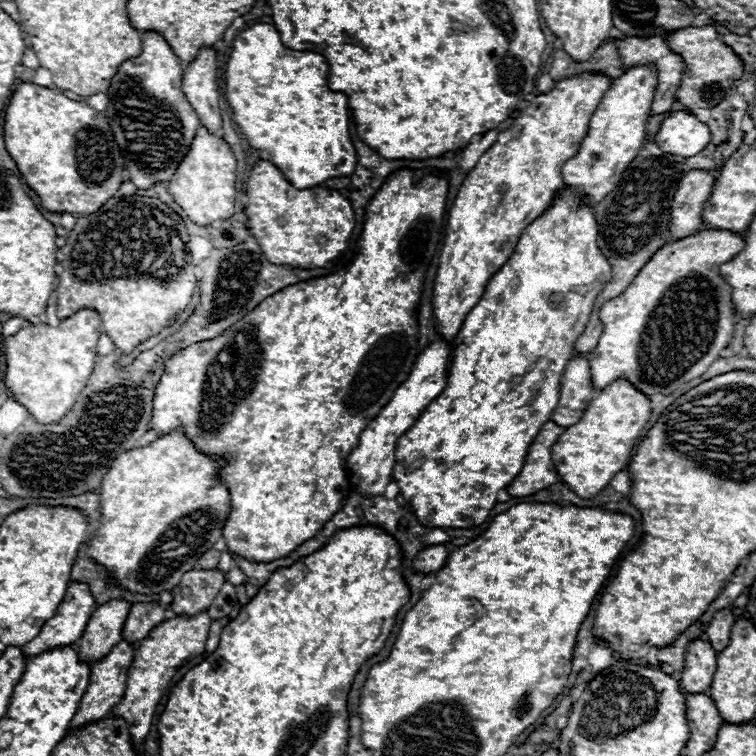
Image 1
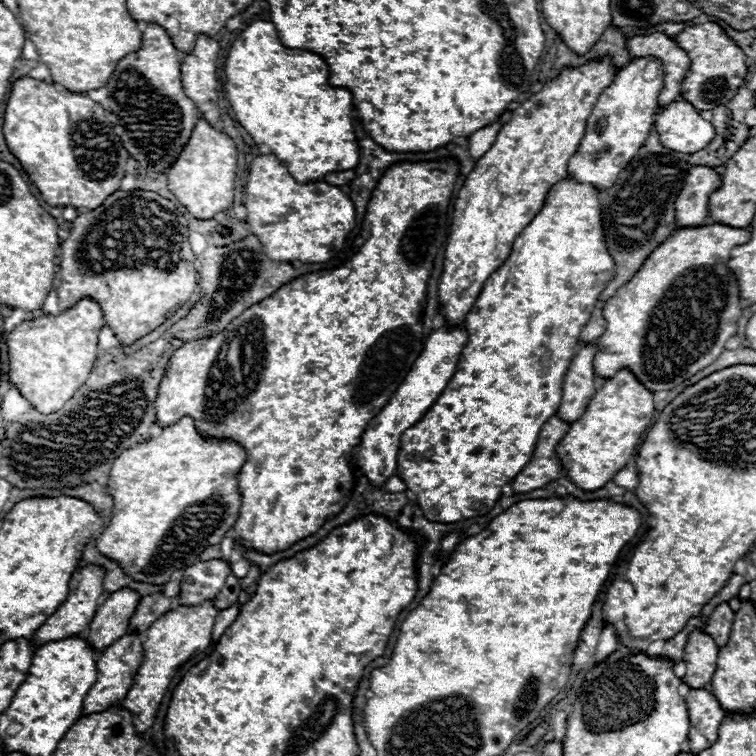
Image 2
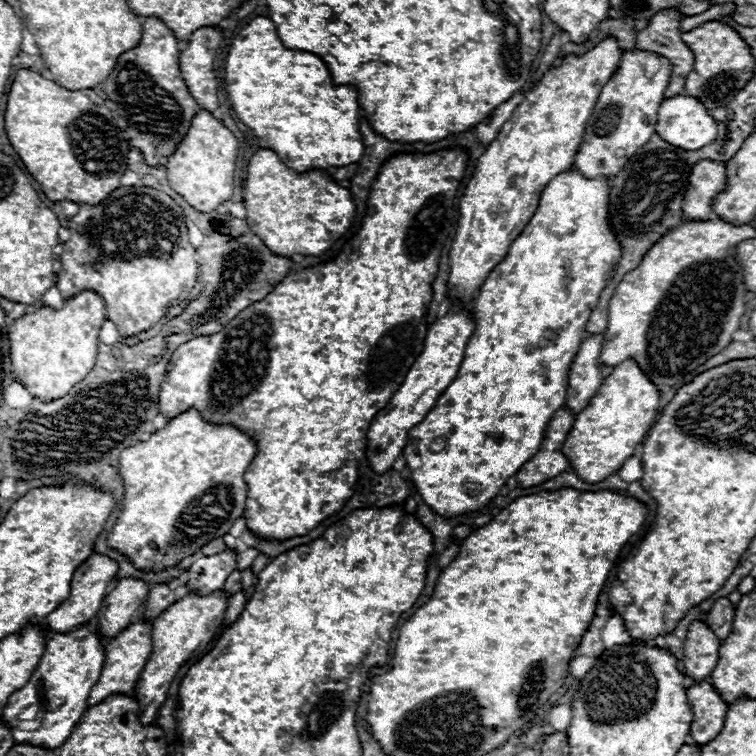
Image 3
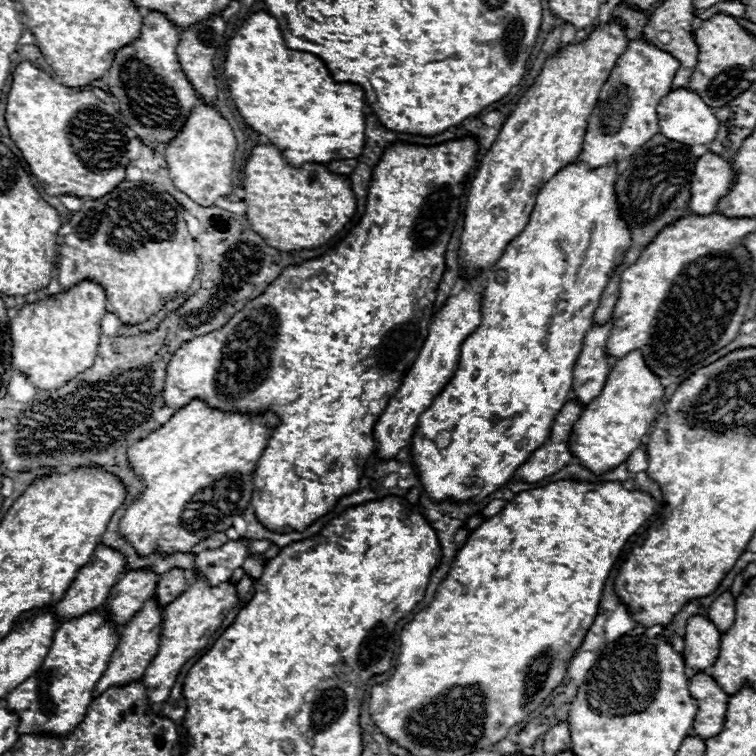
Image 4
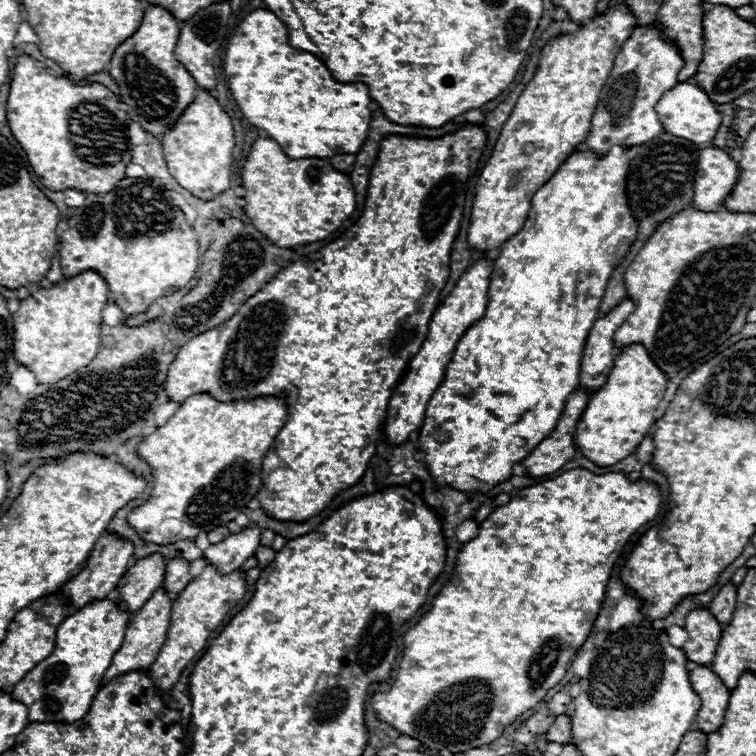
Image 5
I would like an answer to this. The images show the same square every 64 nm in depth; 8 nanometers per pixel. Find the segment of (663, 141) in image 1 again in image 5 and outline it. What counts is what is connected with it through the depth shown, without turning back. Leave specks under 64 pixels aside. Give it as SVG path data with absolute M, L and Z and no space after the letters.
M682 82L676 84L672 90L668 90L668 94L664 94L664 98L660 98L660 102L656 104L656 112L660 114L660 124L664 126L664 132L684 138L692 144L712 142L712 138L720 128L720 114L716 112L714 102L710 102L704 90L694 82Z

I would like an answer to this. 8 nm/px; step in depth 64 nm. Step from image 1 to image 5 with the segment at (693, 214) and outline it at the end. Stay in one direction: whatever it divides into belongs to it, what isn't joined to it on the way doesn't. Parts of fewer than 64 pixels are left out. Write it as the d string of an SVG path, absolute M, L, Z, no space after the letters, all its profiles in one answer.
M708 146L698 156L698 172L694 178L694 208L714 212L732 192L738 180L736 162L724 152Z

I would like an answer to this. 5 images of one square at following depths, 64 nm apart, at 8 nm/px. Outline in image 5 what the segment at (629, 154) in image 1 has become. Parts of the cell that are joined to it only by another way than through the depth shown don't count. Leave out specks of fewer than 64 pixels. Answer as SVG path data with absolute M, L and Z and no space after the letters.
M652 26L634 28L624 50L616 56L612 74L602 88L600 102L590 122L588 138L584 142L586 148L594 150L596 154L606 154L612 146L634 148L662 134L664 128L660 126L654 106L664 92L672 90L672 86L678 84L676 76L682 66L684 60L680 52L672 44L664 42L658 30Z

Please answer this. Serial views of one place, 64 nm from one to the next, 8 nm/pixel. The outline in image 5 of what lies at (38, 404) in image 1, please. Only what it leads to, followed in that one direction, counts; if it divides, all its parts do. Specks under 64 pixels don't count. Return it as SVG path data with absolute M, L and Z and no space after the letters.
M86 270L84 274L64 280L58 286L52 286L48 290L38 288L34 290L26 300L20 302L18 312L12 314L14 318L14 358L18 364L24 364L34 376L38 384L50 384L66 378L68 374L76 372L82 366L88 366L94 356L98 354L100 346L100 326L102 326L102 310L108 302L108 286L106 282L92 270Z

